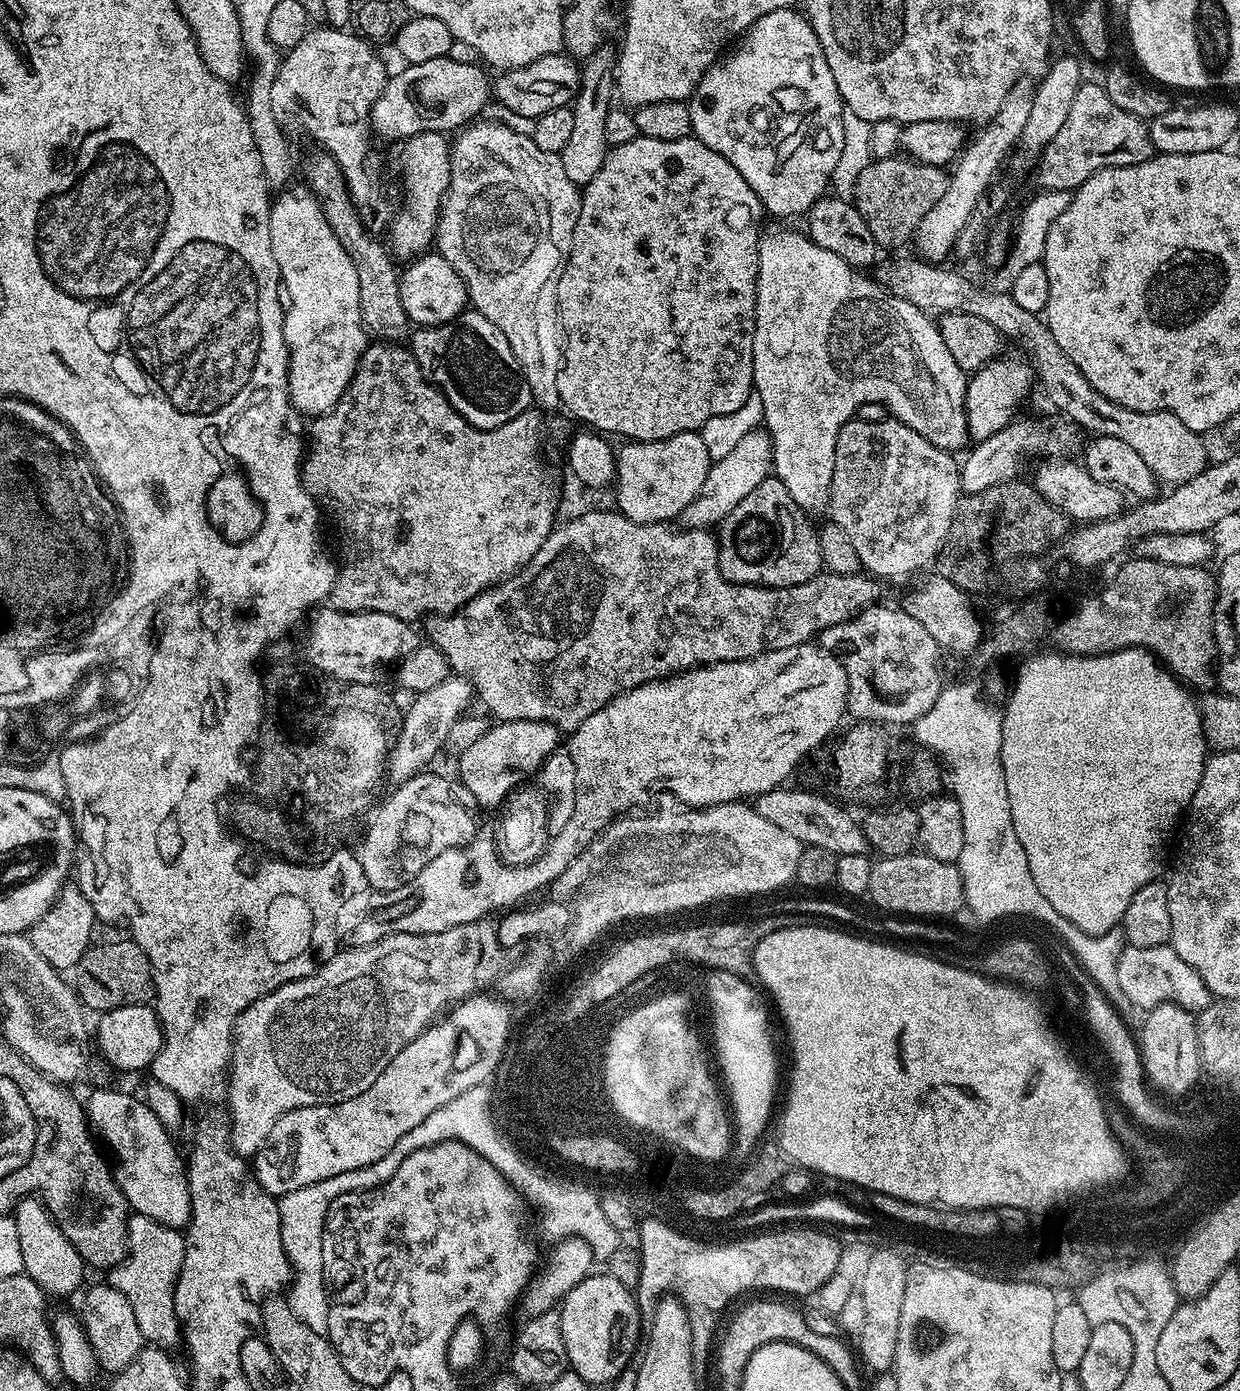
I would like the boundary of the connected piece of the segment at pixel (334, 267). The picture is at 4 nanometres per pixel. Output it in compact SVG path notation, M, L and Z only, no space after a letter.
M303 183L295 184L285 187L277 195L281 196L271 201L268 225L280 282L283 291L289 294L284 314L284 342L288 347L288 402L301 417L315 418L323 416L340 401L360 364L360 355L370 343L370 336L365 332L360 317L358 270L334 230L330 230L330 222L326 222L316 195Z

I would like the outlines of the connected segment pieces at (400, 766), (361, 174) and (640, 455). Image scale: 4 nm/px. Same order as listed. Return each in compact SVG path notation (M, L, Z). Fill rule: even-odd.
M449 675L434 690L426 690L415 697L416 700L408 708L408 713L403 713L398 724L396 743L388 753L386 763L386 776L392 779L393 785L406 783L412 776L425 771L426 766L440 752L440 743L448 736L452 723L464 712L468 699L473 699L474 693L471 684L462 676Z
M313 27L298 42L298 46L287 49L277 70L273 90L270 91L272 105L281 113L289 112L304 127L304 132L312 140L317 140L319 147L336 160L348 183L348 195L358 209L360 219L370 222L384 208L384 188L380 185L380 160L374 153L368 152L369 129L365 121L372 115L374 102L382 94L386 83L384 64L372 53L373 45L351 31L339 32L336 28Z
M699 431L683 432L682 434L674 434L665 440L637 440L635 442L628 442L623 445L625 448L615 453L615 477L614 487L616 486L616 504L621 516L626 517L630 522L635 524L662 524L671 520L674 516L679 517L685 510L686 506L690 506L690 502L694 502L694 498L699 496L702 490L702 482L706 482L706 474L712 469L713 459L707 453L705 443L702 442Z

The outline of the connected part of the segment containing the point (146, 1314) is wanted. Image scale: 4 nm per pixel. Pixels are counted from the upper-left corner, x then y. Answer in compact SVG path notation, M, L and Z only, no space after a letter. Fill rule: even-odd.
M139 1214L128 1218L128 1255L121 1264L111 1269L106 1282L126 1296L138 1321L138 1330L142 1330L149 1345L172 1350L182 1340L182 1325L176 1317L174 1294L176 1279L180 1276L180 1267L184 1261L186 1236L183 1231L168 1228L164 1224L151 1220L149 1216Z

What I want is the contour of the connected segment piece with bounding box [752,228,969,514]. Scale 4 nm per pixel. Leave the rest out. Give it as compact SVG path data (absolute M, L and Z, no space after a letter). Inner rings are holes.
M776 228L773 232L764 232L760 238L760 261L758 262L758 278L756 279L756 329L754 330L754 378L752 386L754 394L760 399L764 411L763 427L772 437L772 466L775 476L790 490L790 498L805 514L824 512L828 507L828 488L832 484L830 471L830 449L835 445L839 431L848 420L856 415L856 407L862 403L882 403L895 419L900 420L911 430L918 430L922 438L926 438L934 446L945 450L957 450L969 439L968 435L968 382L969 377L954 362L950 350L946 350L946 342L942 342L942 334L935 323L932 324L923 308L914 306L902 298L892 296L885 288L881 288L875 279L866 277L853 270L838 254L830 254L822 250L803 231L791 232L788 228Z

